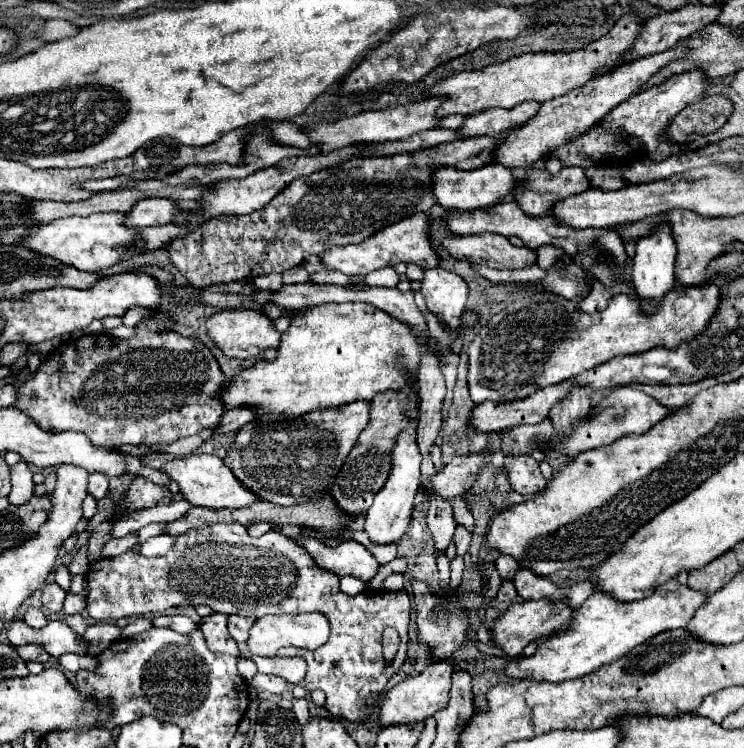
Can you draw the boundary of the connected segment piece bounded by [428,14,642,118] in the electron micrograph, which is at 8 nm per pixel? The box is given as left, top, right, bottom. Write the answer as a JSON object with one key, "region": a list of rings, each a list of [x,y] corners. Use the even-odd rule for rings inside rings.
{"region":[[[634,14],[622,16],[614,28],[602,36],[600,40],[588,44],[582,50],[574,52],[534,52],[534,54],[520,54],[508,58],[506,62],[492,64],[488,70],[472,70],[472,72],[458,72],[456,78],[444,78],[428,90],[428,96],[444,94],[444,102],[440,104],[440,118],[450,114],[474,114],[488,108],[514,108],[526,100],[546,102],[550,98],[562,96],[572,88],[584,86],[596,76],[606,74],[614,62],[620,58],[624,50],[628,50],[640,32],[642,22]],[[614,36],[614,38],[612,38]]]}

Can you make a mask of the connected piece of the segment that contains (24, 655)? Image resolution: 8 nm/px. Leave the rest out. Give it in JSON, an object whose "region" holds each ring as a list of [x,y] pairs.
{"region":[[[38,645],[20,646],[18,647],[18,654],[26,662],[37,661],[44,664],[50,658],[50,655]]]}

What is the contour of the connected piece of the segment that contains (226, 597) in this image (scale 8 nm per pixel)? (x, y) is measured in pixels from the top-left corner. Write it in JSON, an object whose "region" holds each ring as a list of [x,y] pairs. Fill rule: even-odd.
{"region":[[[212,524],[212,526],[200,526],[200,528],[194,528],[194,530],[188,530],[184,534],[178,536],[178,540],[174,542],[174,546],[170,548],[168,554],[160,556],[160,558],[144,558],[140,556],[138,552],[134,550],[128,550],[116,558],[104,558],[104,560],[98,560],[94,564],[90,564],[90,572],[86,576],[88,580],[88,614],[96,620],[116,620],[116,618],[126,618],[126,616],[152,616],[152,614],[160,614],[164,612],[166,608],[172,608],[172,606],[198,606],[198,604],[206,604],[210,606],[214,612],[224,612],[224,614],[242,614],[242,616],[252,616],[252,618],[260,618],[260,616],[266,616],[266,614],[300,614],[300,612],[322,612],[324,616],[328,616],[330,620],[330,626],[332,626],[332,632],[330,632],[330,638],[326,642],[326,646],[320,646],[318,650],[314,652],[300,652],[298,648],[288,648],[288,652],[282,652],[282,656],[302,656],[306,662],[308,662],[308,672],[306,672],[306,678],[304,678],[304,686],[308,690],[314,690],[314,688],[320,688],[324,690],[326,694],[326,710],[332,714],[332,716],[338,716],[338,718],[344,718],[348,722],[358,722],[362,720],[370,706],[376,702],[376,698],[380,696],[380,692],[384,692],[386,688],[386,682],[392,678],[392,674],[396,670],[400,670],[404,658],[406,658],[406,644],[408,644],[408,622],[410,622],[410,598],[406,594],[406,590],[398,590],[398,592],[384,592],[384,590],[378,590],[377,594],[360,593],[356,596],[348,596],[344,592],[340,592],[340,578],[332,572],[326,572],[326,570],[320,570],[310,554],[306,552],[306,549],[300,547],[294,540],[284,536],[280,530],[270,530],[268,534],[260,536],[260,538],[250,538],[246,528],[242,524]],[[384,628],[396,628],[402,636],[402,644],[400,644],[400,650],[396,654],[396,658],[392,660],[390,666],[384,664],[384,656],[382,656],[382,632]]]}

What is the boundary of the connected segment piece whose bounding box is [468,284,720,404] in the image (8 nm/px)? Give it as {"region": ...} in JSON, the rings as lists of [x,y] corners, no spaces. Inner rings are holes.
{"region":[[[716,284],[708,286],[696,286],[696,288],[676,288],[660,302],[660,308],[656,314],[642,314],[640,300],[630,298],[626,294],[616,294],[608,308],[596,314],[584,314],[574,310],[574,302],[568,302],[562,296],[522,288],[520,292],[512,294],[506,302],[500,304],[500,310],[494,312],[484,326],[480,326],[478,334],[474,336],[472,344],[468,346],[468,390],[474,404],[480,404],[484,400],[494,402],[510,402],[524,398],[540,388],[546,388],[550,384],[564,382],[568,378],[574,378],[576,374],[582,374],[584,370],[596,368],[616,356],[626,354],[642,354],[656,346],[676,348],[682,342],[692,340],[698,332],[706,328],[706,324],[712,320],[712,314],[716,312],[720,304],[720,288]]]}

